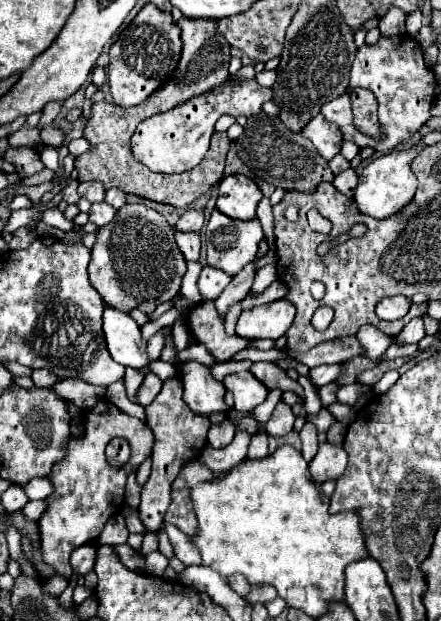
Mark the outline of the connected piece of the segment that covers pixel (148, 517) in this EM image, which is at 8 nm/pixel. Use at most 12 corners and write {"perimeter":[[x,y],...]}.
{"perimeter":[[167,379],[147,407],[153,469],[141,523],[161,529],[171,483],[207,445],[209,419]]}

